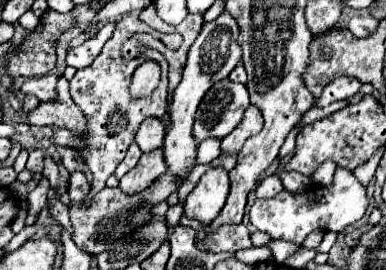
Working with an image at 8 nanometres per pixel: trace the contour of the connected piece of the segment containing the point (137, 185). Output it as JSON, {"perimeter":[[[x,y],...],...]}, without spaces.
{"perimeter":[[[155,148],[149,154],[143,154],[137,162],[137,166],[133,170],[129,170],[121,180],[119,180],[119,188],[127,194],[135,194],[143,188],[147,188],[155,178],[159,178],[163,172],[167,172],[165,168],[165,156],[161,152],[161,148]]]}

